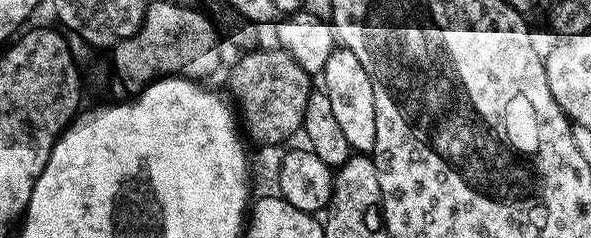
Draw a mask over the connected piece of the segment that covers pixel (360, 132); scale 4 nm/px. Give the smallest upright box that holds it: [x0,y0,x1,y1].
[320,46,376,152]

